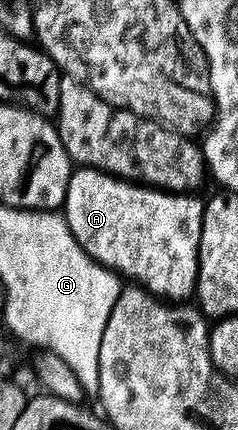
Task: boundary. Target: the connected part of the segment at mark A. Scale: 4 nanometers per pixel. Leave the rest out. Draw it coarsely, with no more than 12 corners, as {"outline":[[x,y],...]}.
{"outline":[[93,167],[62,214],[91,258],[193,298],[203,198]]}

